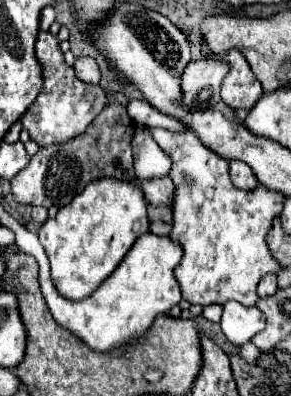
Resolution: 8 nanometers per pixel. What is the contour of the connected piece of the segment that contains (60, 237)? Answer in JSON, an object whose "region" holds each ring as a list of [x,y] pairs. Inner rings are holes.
{"region":[[[93,180],[87,184],[71,204],[59,208],[57,216],[39,228],[39,242],[49,256],[57,290],[71,300],[91,296],[115,272],[137,238],[149,232],[149,226],[147,198],[137,184],[123,180]]]}

